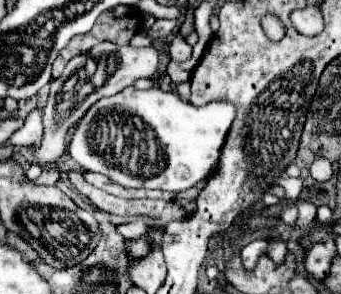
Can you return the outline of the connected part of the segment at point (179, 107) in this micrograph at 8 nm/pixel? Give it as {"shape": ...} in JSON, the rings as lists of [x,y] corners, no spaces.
{"shape":[[[126,88],[124,92],[100,100],[86,118],[94,118],[102,110],[124,110],[128,114],[140,116],[156,134],[158,148],[164,152],[166,160],[158,162],[158,174],[142,178],[142,176],[124,176],[122,170],[102,170],[102,174],[108,174],[114,182],[128,186],[128,188],[154,188],[154,190],[170,190],[170,192],[182,192],[192,188],[198,182],[206,182],[216,170],[220,162],[220,150],[226,142],[228,130],[236,118],[236,108],[228,102],[210,102],[204,106],[192,106],[190,102],[180,100],[178,94],[164,92],[160,88],[148,88],[148,90],[136,90]]]}

